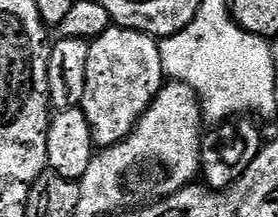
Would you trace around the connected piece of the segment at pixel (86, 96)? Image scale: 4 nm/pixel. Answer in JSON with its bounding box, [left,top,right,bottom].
[80,26,164,149]

